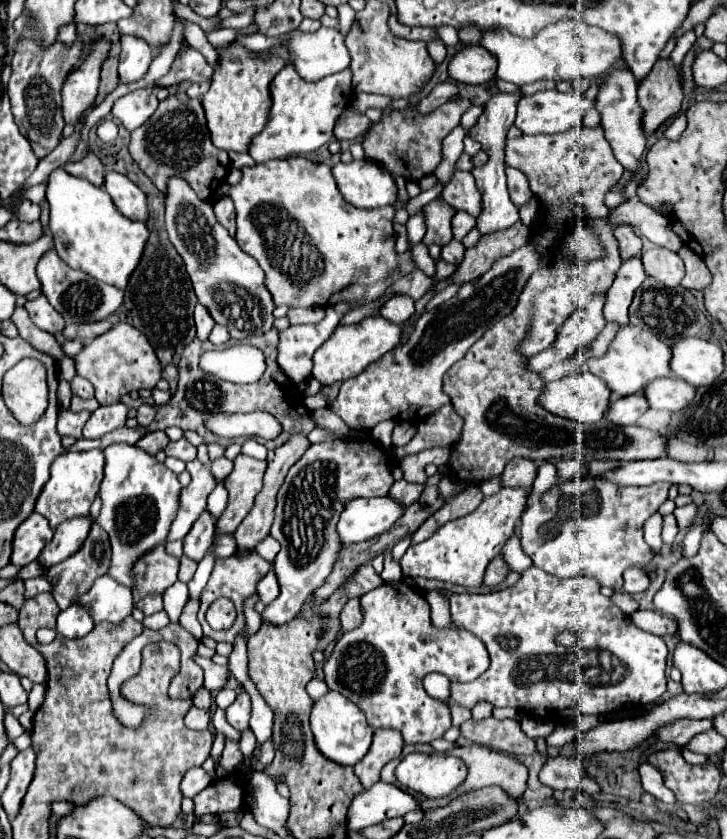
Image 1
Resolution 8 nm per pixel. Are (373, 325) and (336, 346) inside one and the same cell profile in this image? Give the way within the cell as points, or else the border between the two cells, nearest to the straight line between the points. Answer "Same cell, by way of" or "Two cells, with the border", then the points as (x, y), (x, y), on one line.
Same cell, by way of (356, 339)

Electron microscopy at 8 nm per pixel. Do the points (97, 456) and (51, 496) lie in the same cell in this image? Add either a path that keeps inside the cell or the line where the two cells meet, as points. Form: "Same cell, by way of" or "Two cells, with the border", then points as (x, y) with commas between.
Same cell, by way of (76, 467), (54, 495)

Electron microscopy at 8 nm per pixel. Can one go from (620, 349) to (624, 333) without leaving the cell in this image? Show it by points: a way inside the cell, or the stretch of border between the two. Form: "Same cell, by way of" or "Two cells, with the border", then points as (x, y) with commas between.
Same cell, by way of (624, 341)

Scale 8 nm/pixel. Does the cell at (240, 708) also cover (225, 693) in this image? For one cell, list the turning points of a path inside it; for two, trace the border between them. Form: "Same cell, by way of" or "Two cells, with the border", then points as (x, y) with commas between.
Two cells, with the border (224, 710), (228, 708), (228, 706), (230, 706), (232, 702), (234, 702), (237, 695)

